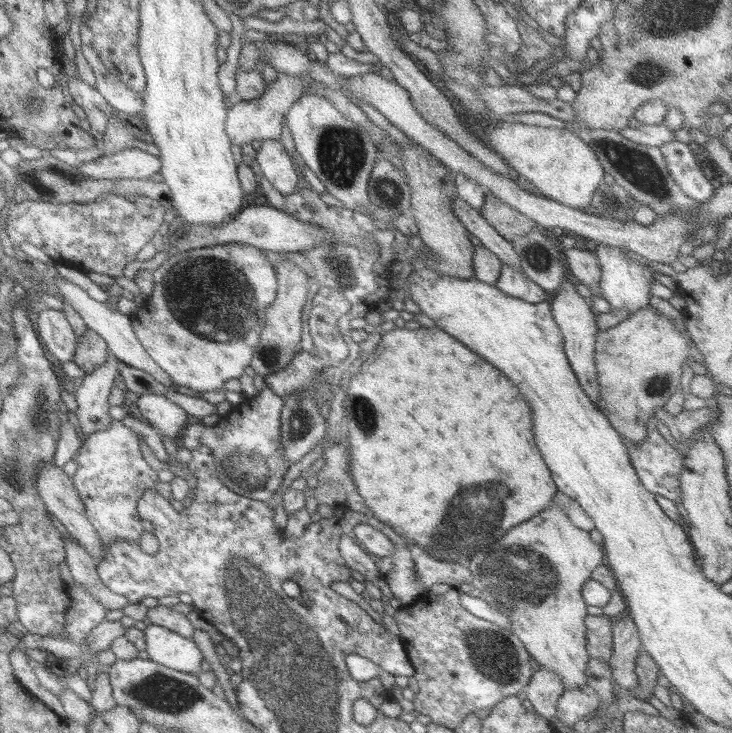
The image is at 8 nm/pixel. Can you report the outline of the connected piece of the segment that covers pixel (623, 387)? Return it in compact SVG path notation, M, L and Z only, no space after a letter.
M650 305L629 314L616 326L597 333L595 370L598 379L598 407L612 427L630 443L646 439L646 421L681 386L685 363L690 364L690 339L670 318Z

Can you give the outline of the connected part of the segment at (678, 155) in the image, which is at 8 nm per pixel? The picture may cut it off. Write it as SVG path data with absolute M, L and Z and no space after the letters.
M672 141L659 148L670 176L688 198L702 203L712 199L715 188L696 163L688 144Z

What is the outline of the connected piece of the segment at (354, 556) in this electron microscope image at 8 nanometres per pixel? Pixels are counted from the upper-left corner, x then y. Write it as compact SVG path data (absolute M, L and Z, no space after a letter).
M342 535L338 548L344 564L348 568L360 572L362 576L365 576L366 580L371 581L381 590L382 595L387 596L389 599L395 597L384 578L382 578L382 575L380 575L374 558L355 542L353 536L350 538L349 536Z

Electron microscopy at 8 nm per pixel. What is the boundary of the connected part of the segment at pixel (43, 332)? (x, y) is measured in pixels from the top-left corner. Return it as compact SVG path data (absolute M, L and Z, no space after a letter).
M43 307L33 321L46 352L60 363L73 361L78 337L63 312Z

